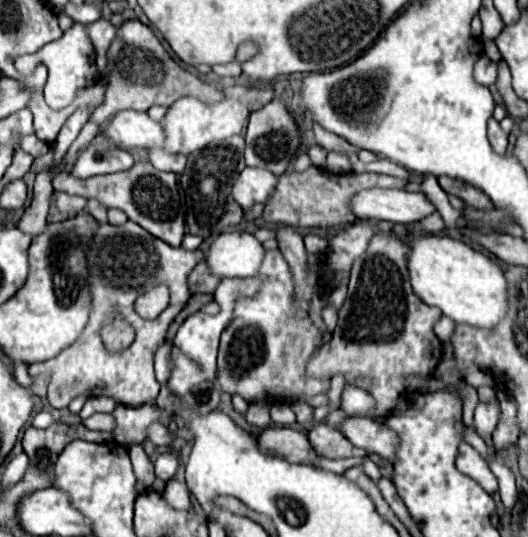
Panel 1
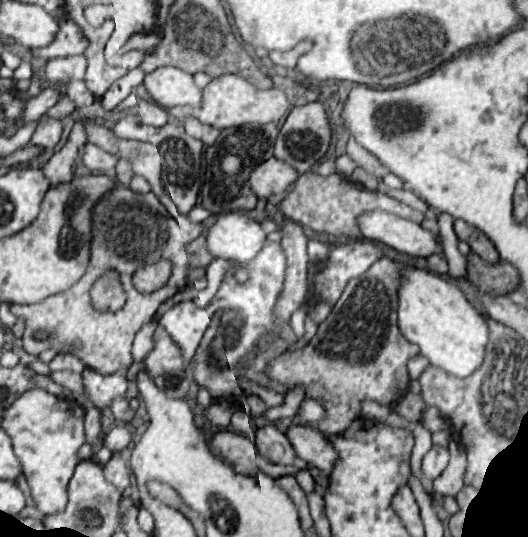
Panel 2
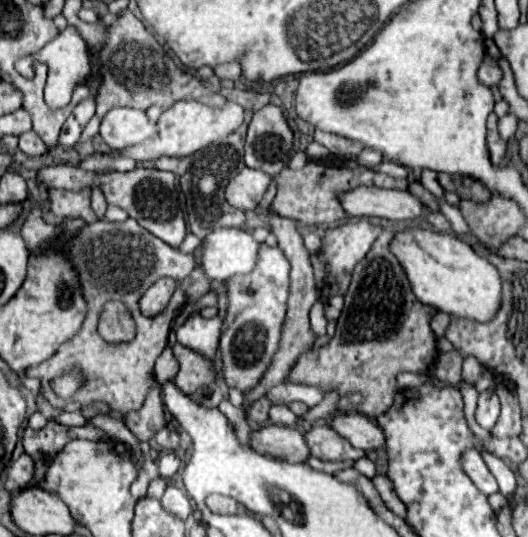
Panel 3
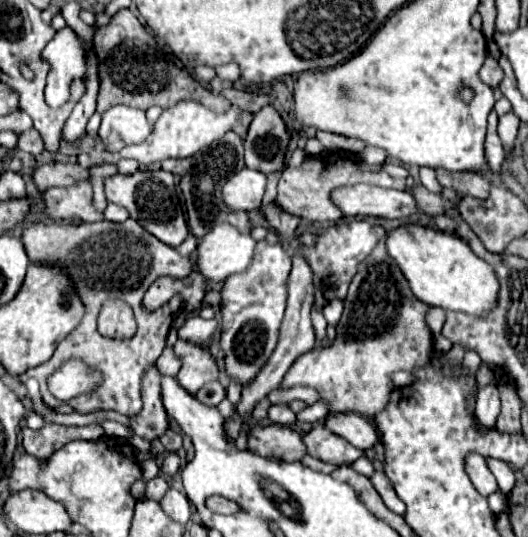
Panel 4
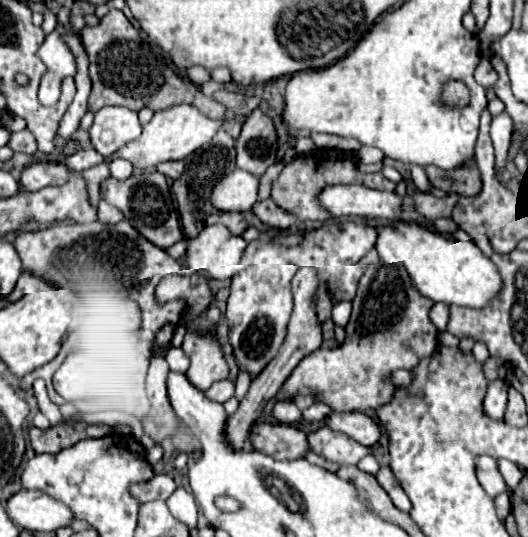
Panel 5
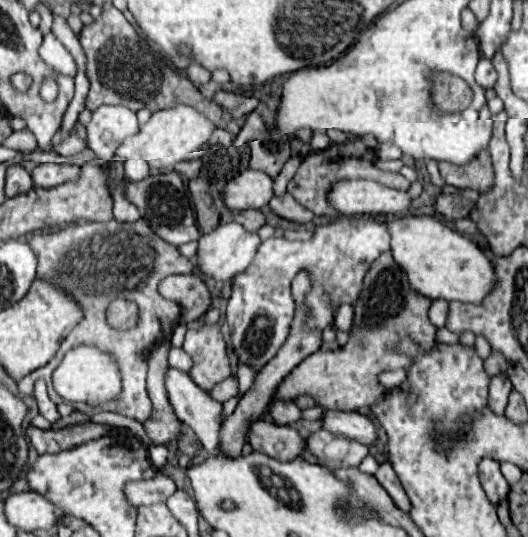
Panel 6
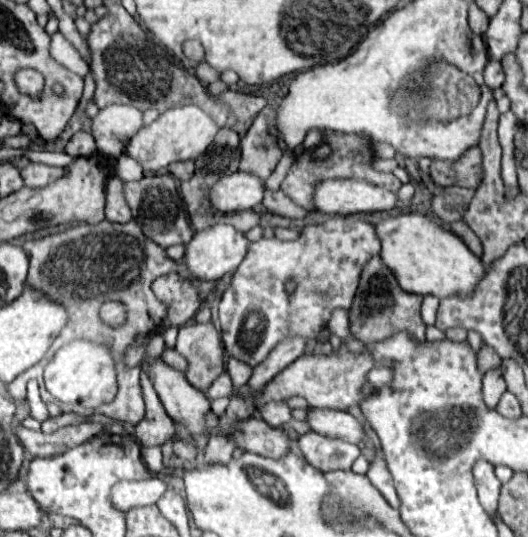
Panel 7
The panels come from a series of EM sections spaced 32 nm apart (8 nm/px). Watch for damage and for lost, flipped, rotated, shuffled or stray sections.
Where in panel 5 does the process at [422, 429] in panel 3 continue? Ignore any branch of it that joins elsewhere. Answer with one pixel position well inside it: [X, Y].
[436, 427]

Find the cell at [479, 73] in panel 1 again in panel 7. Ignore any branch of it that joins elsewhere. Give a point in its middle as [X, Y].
[495, 76]

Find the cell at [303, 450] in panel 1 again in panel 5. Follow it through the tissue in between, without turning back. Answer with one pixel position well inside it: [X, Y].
[285, 443]

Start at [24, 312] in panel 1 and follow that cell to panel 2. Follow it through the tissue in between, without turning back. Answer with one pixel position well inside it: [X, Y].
[49, 258]

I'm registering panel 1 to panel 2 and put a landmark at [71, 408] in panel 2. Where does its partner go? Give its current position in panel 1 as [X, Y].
[113, 449]

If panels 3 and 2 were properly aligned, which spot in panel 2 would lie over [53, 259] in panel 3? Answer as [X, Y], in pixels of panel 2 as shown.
[67, 208]

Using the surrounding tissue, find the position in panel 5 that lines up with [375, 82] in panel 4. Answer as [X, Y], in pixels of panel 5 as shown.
[368, 83]

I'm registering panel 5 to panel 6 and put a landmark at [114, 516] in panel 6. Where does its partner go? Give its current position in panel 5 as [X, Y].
[113, 516]

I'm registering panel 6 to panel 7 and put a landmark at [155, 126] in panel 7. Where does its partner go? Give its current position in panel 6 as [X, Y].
[147, 127]

